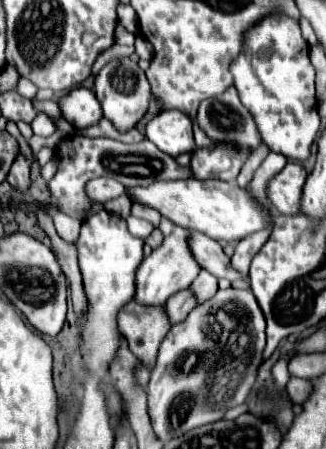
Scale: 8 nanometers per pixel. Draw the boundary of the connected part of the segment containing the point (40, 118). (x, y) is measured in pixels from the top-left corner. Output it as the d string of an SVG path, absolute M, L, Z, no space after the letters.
M38 112L36 118L30 122L30 126L32 126L34 134L38 134L38 136L50 136L50 134L56 132L56 124L54 124L52 118L50 118L48 114L44 114L44 112Z

